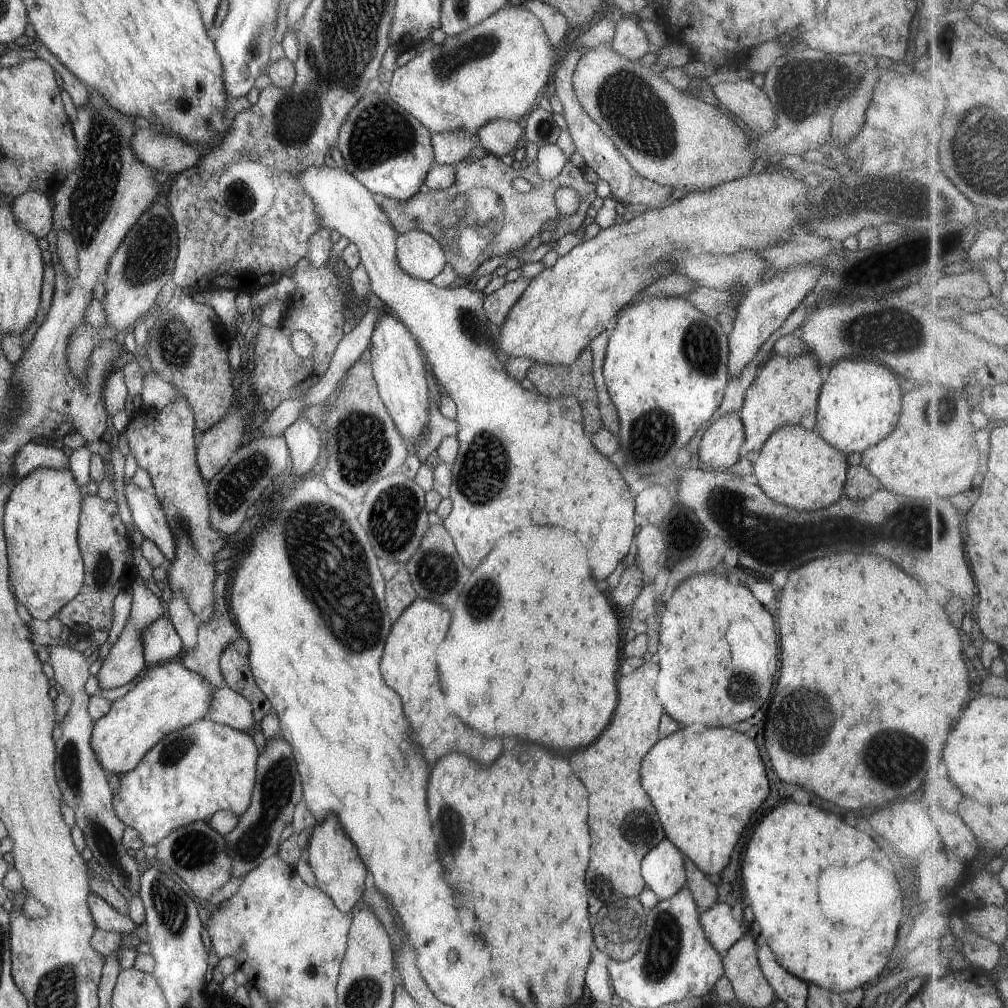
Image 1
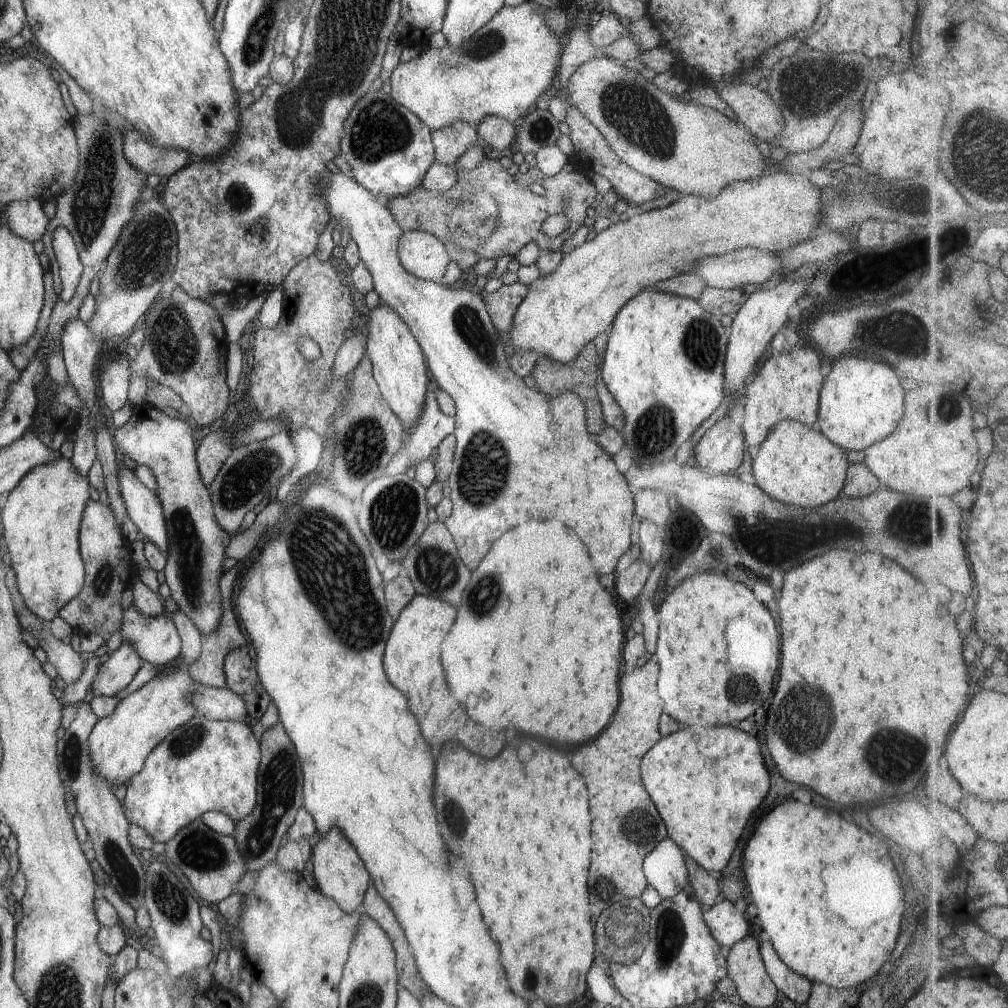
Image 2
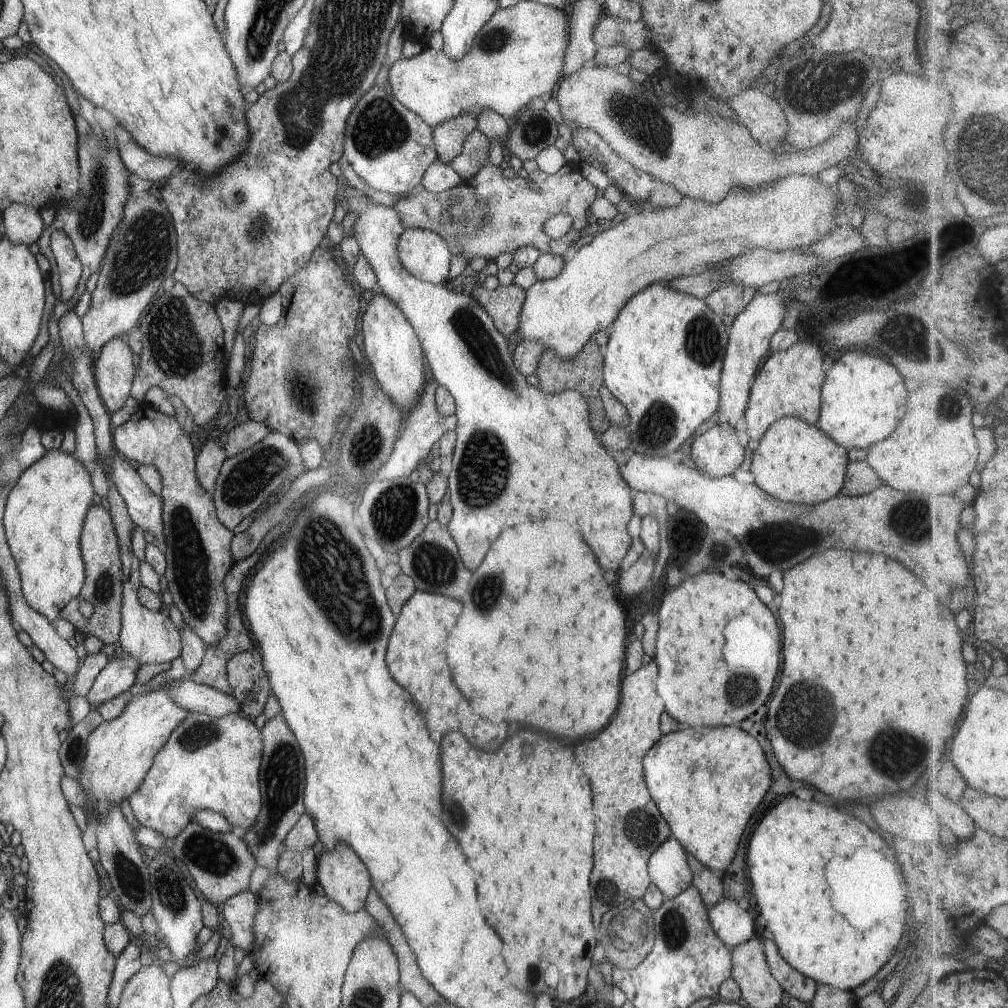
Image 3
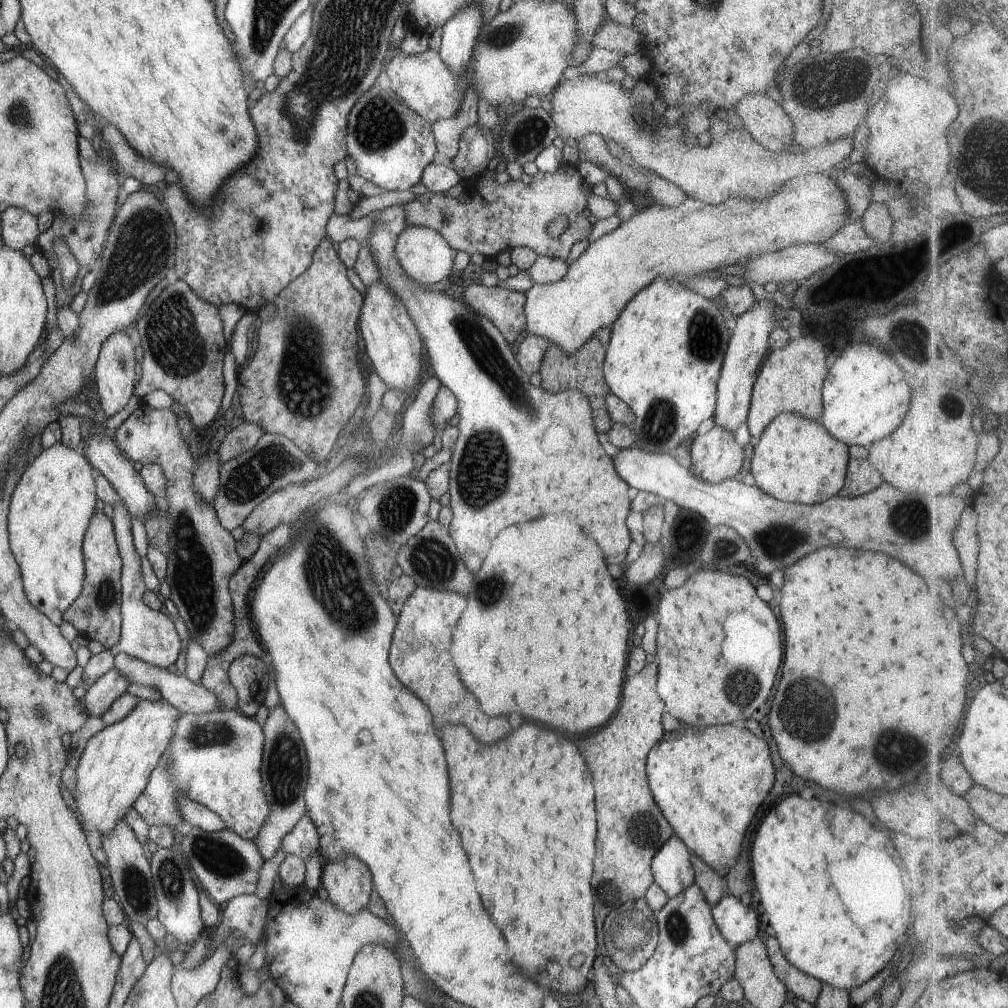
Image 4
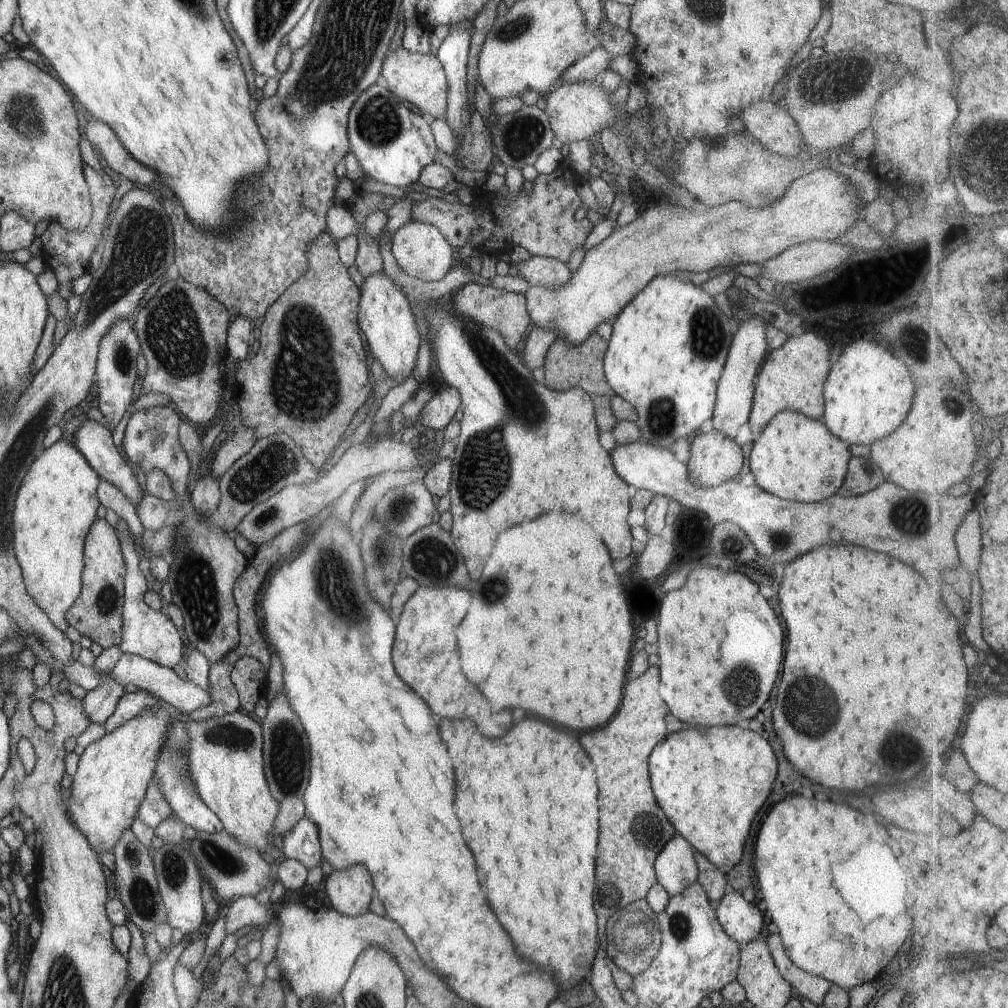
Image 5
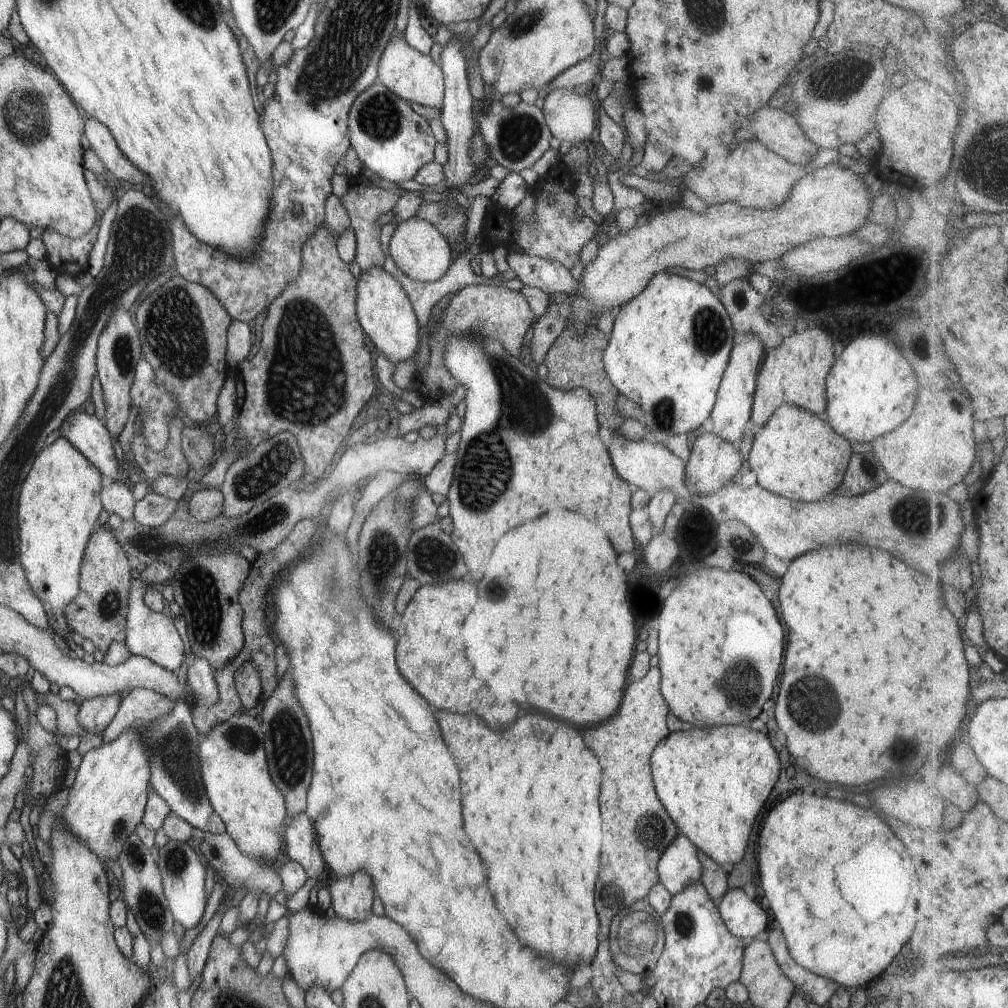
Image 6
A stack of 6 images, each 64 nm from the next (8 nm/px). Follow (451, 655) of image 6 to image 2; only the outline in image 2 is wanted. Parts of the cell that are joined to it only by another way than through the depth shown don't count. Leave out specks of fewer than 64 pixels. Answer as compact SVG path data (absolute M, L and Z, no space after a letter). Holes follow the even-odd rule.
M415 594L399 611L389 631L383 652L383 668L387 680L407 696L411 714L419 720L419 730L429 744L443 744L445 740L459 740L469 752L479 756L495 756L505 744L503 732L493 732L469 720L465 710L457 706L445 684L440 661L440 644L455 620L455 608L447 601Z

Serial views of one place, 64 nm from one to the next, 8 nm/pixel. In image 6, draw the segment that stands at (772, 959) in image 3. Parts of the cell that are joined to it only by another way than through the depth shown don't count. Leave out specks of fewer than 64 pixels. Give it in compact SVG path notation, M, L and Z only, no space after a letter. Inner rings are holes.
M774 926L768 932L767 942L781 972L794 984L795 989L801 991L808 1001L818 1004L819 1007L825 1004L839 985L797 964L788 953L781 929Z

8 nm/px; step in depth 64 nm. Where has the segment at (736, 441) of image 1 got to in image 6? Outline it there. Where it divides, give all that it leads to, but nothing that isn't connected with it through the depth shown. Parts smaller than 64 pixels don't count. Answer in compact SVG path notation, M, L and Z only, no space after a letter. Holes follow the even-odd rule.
M711 432L703 433L691 444L690 455L684 465L684 485L692 494L713 493L719 487L737 480L739 466L741 466L741 460L736 444L725 442Z

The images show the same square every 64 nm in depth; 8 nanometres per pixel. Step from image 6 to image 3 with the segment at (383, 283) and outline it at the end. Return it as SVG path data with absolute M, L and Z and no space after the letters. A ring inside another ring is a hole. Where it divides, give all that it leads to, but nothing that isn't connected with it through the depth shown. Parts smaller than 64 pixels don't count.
M376 289L371 300L366 304L362 315L362 334L364 336L364 355L369 360L372 376L377 385L388 396L403 416L416 403L424 387L423 351L409 321L403 313L383 293Z

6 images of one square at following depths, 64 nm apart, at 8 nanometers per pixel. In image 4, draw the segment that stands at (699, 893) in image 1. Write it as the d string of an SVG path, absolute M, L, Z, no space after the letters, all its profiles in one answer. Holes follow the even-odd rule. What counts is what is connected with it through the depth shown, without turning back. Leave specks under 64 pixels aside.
M691 854L689 862L694 870L694 883L701 889L704 899L709 906L713 906L721 900L725 893L722 873L705 864L697 855Z

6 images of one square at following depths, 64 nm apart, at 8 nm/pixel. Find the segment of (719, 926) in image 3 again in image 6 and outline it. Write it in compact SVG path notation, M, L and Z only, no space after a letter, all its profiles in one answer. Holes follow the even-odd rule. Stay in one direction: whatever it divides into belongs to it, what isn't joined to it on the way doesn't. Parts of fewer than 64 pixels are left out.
M741 888L727 889L716 905L721 920L725 923L727 930L738 939L754 938L767 926L767 914L763 906L755 901L755 898L748 898Z

